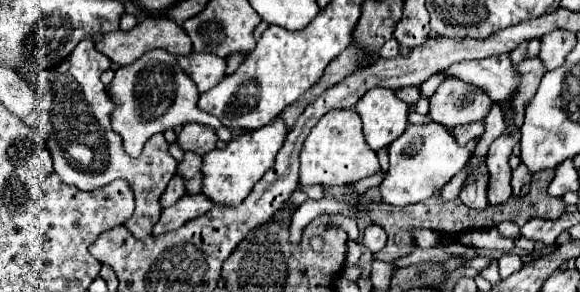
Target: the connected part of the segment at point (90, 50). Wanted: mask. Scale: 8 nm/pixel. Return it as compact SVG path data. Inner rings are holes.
M85 37L85 41L77 43L77 49L65 61L47 71L29 73L29 85L39 97L39 117L45 129L49 131L47 147L53 155L55 173L61 181L75 185L83 191L93 191L95 187L103 187L113 179L125 179L135 193L135 215L125 223L125 227L137 237L145 239L151 235L153 225L161 215L161 195L167 183L173 179L177 161L169 153L169 143L163 133L151 139L149 151L143 151L139 159L133 159L125 153L121 145L121 137L111 129L109 115L113 111L113 103L105 95L105 85L99 81L101 71L109 69L111 61L103 53L97 53L93 37ZM59 71L59 77L49 73ZM61 115L63 125L53 125L53 117Z

